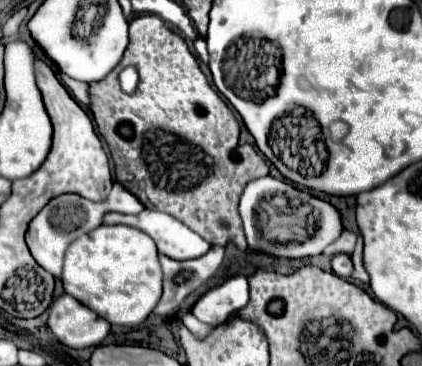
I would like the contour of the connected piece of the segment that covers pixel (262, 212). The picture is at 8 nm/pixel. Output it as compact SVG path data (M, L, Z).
M274 177L254 179L246 185L240 199L240 215L250 249L278 253L278 257L300 259L318 255L342 233L340 213L330 203Z

